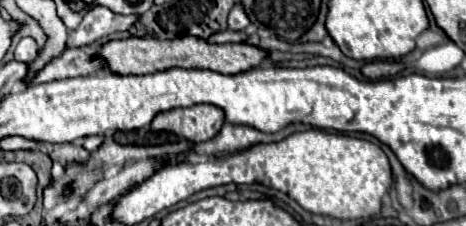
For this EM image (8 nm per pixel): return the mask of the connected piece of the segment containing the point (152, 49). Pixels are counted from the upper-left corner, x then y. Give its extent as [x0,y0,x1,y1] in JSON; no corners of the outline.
[101,36,269,74]

